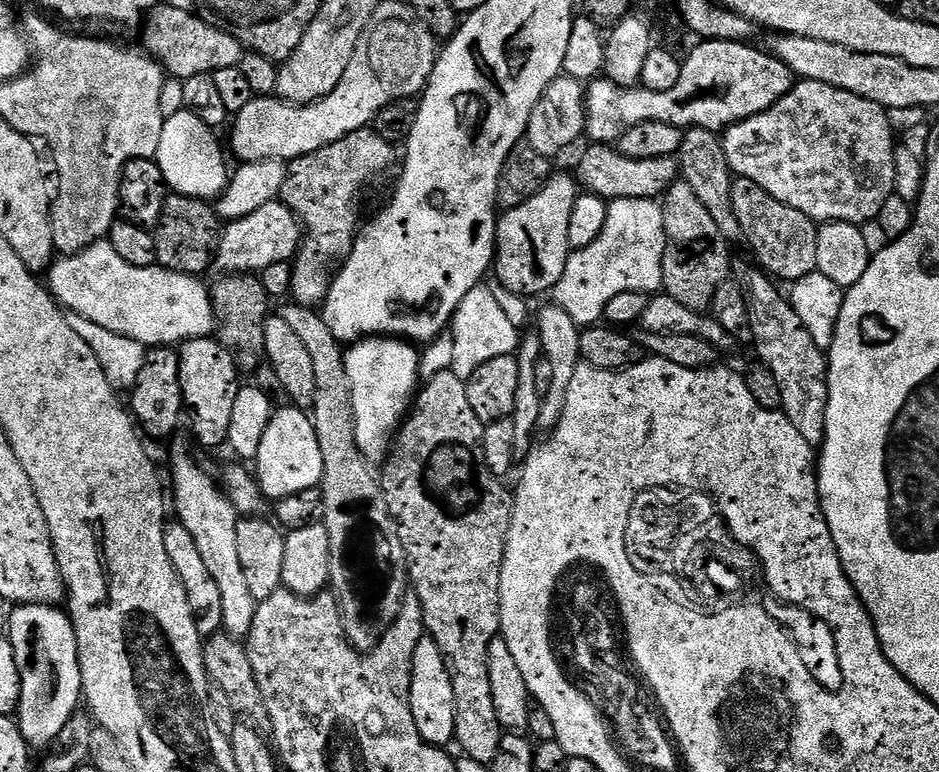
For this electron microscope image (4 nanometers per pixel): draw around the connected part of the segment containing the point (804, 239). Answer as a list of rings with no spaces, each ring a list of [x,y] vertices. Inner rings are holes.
[[[739,178],[732,181],[732,209],[736,211],[738,222],[746,233],[746,244],[752,247],[752,252],[756,255],[755,263],[769,277],[775,278],[777,281],[795,282],[816,271],[817,221],[778,202],[754,182]]]

